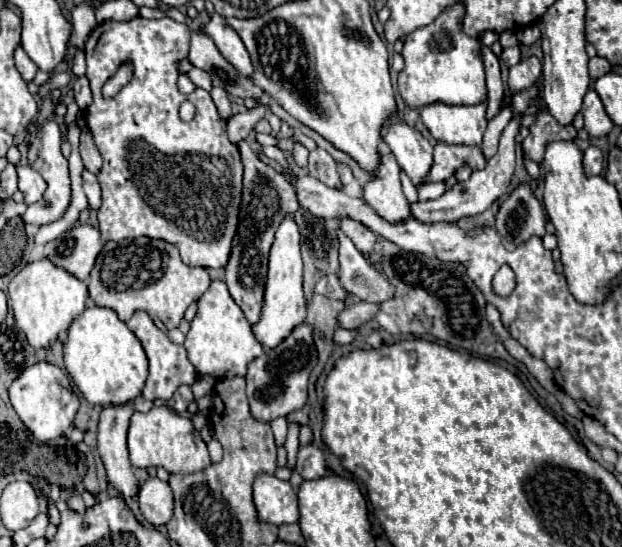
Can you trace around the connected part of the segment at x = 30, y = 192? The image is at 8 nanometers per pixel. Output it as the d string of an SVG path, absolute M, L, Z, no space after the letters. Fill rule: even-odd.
M17 166L19 174L19 190L25 196L25 204L35 204L43 198L43 192L47 190L47 182L39 172L35 172L31 166Z

